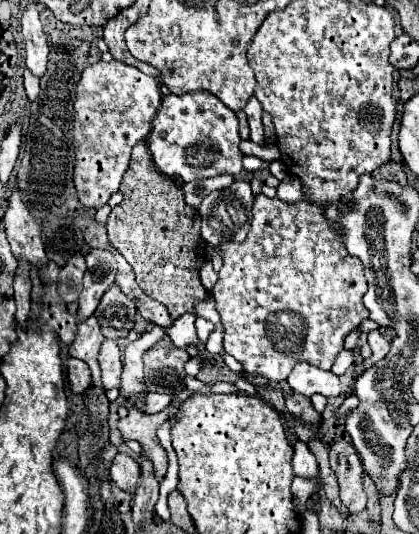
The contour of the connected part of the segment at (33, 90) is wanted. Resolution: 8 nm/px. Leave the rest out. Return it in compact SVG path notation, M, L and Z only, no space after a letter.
M28 69L24 70L23 78L28 99L33 102L38 99L41 92L40 79L32 74L32 72Z

